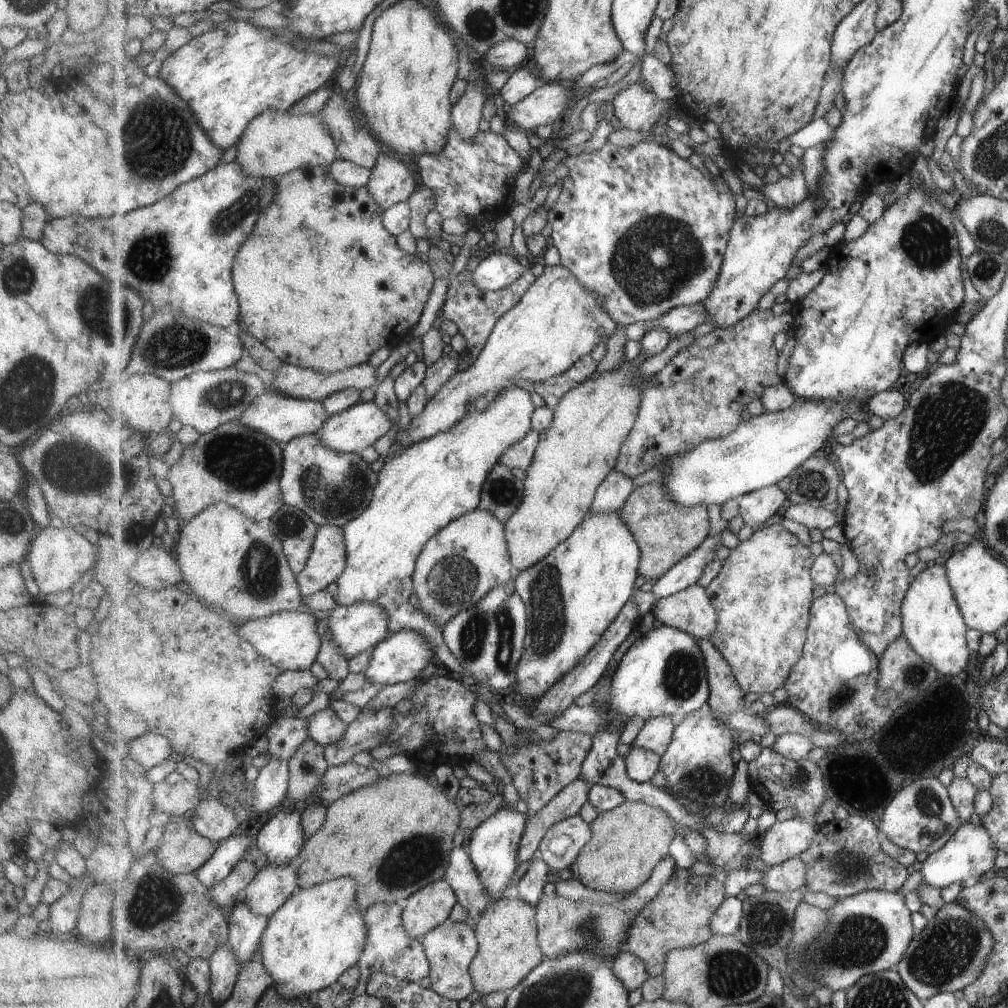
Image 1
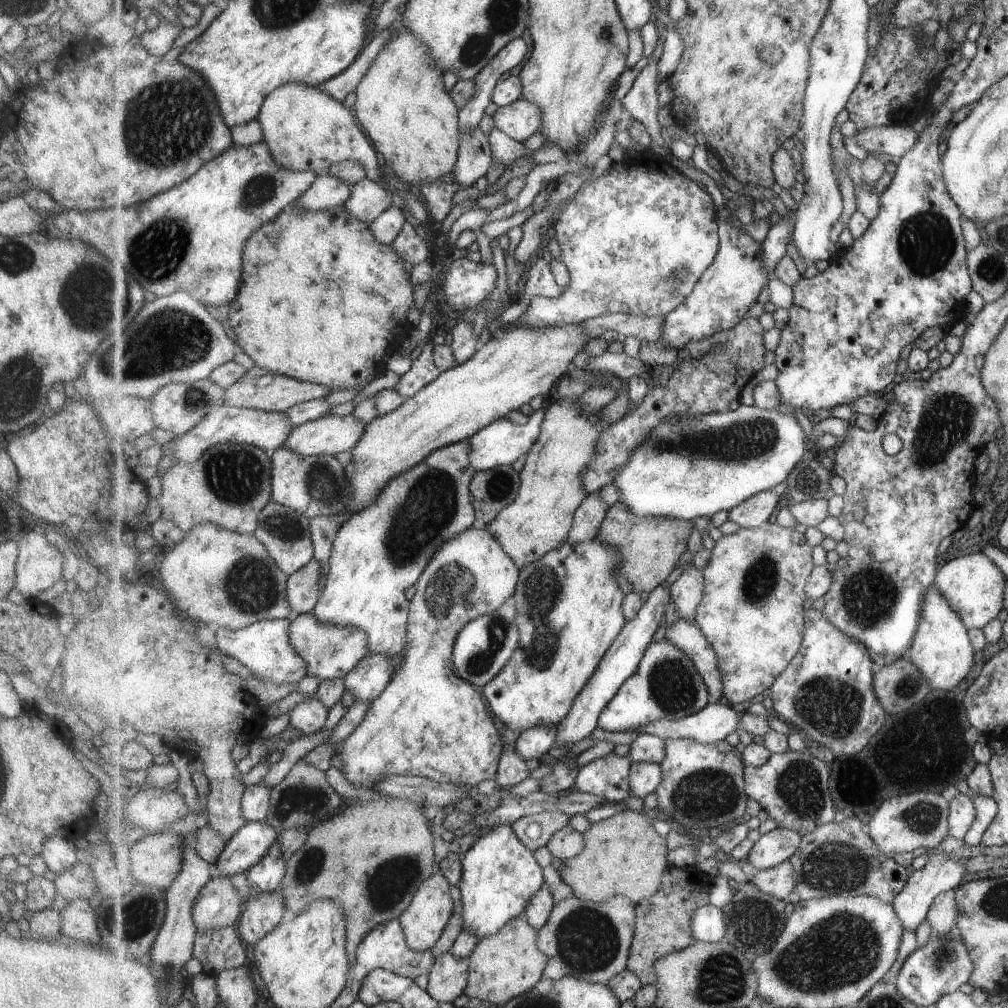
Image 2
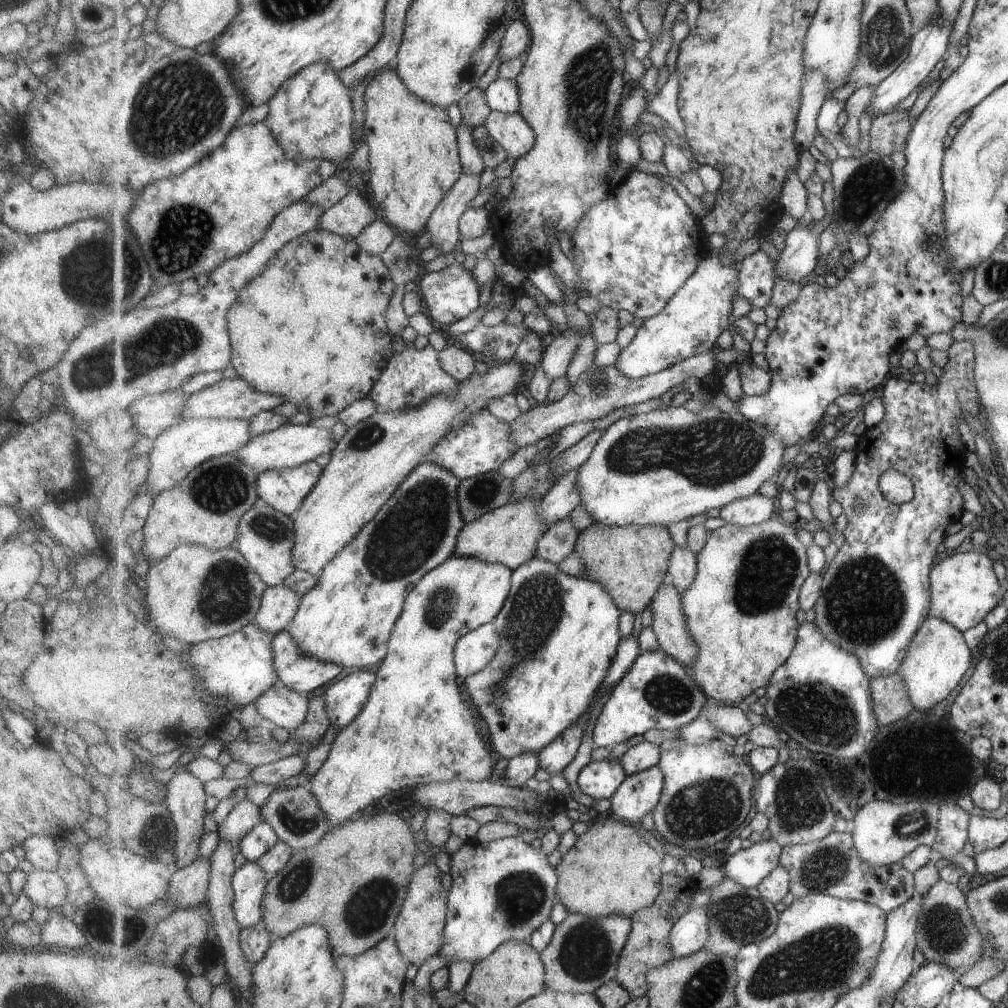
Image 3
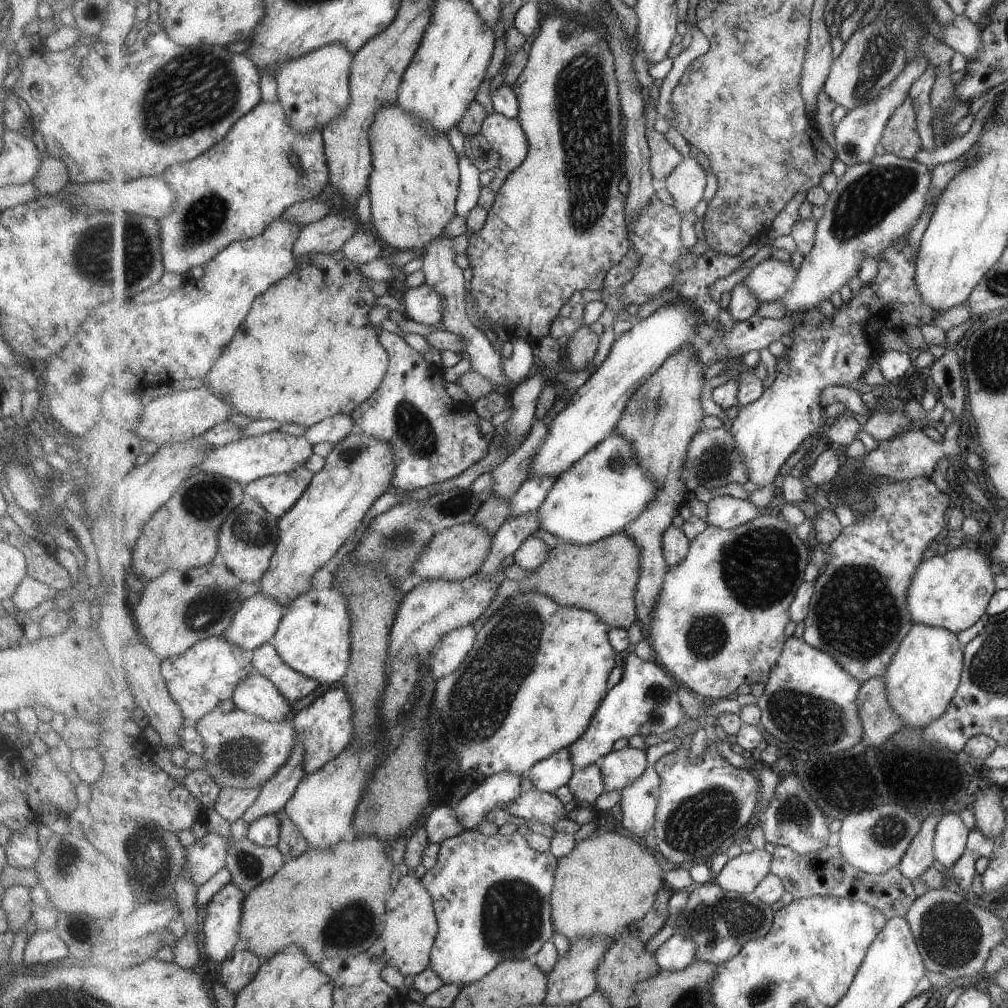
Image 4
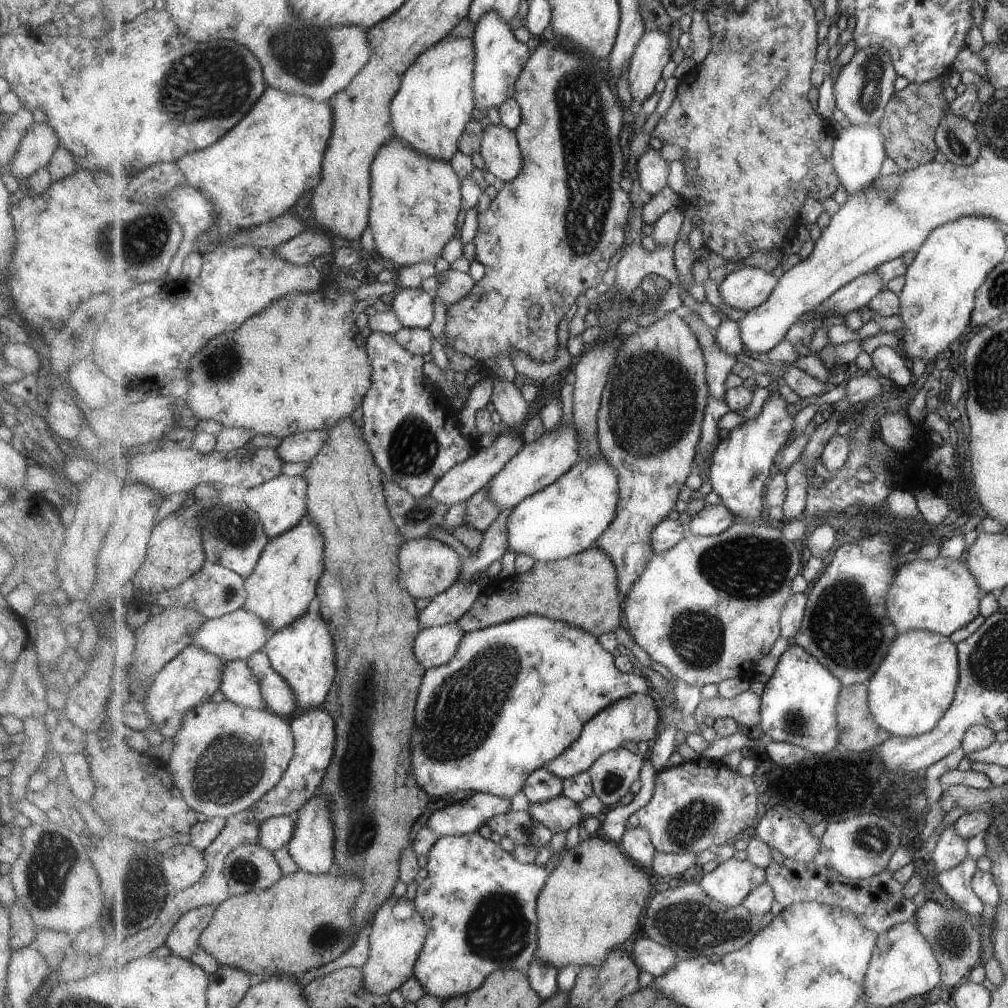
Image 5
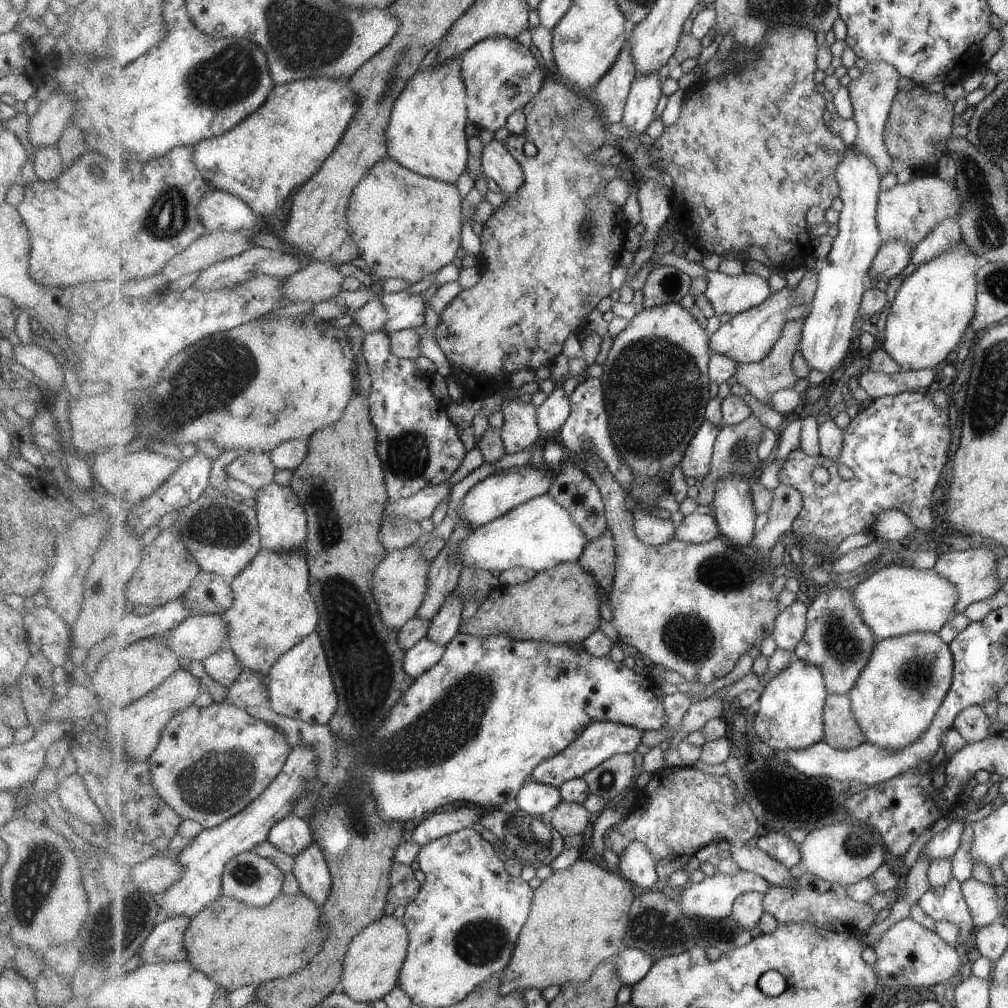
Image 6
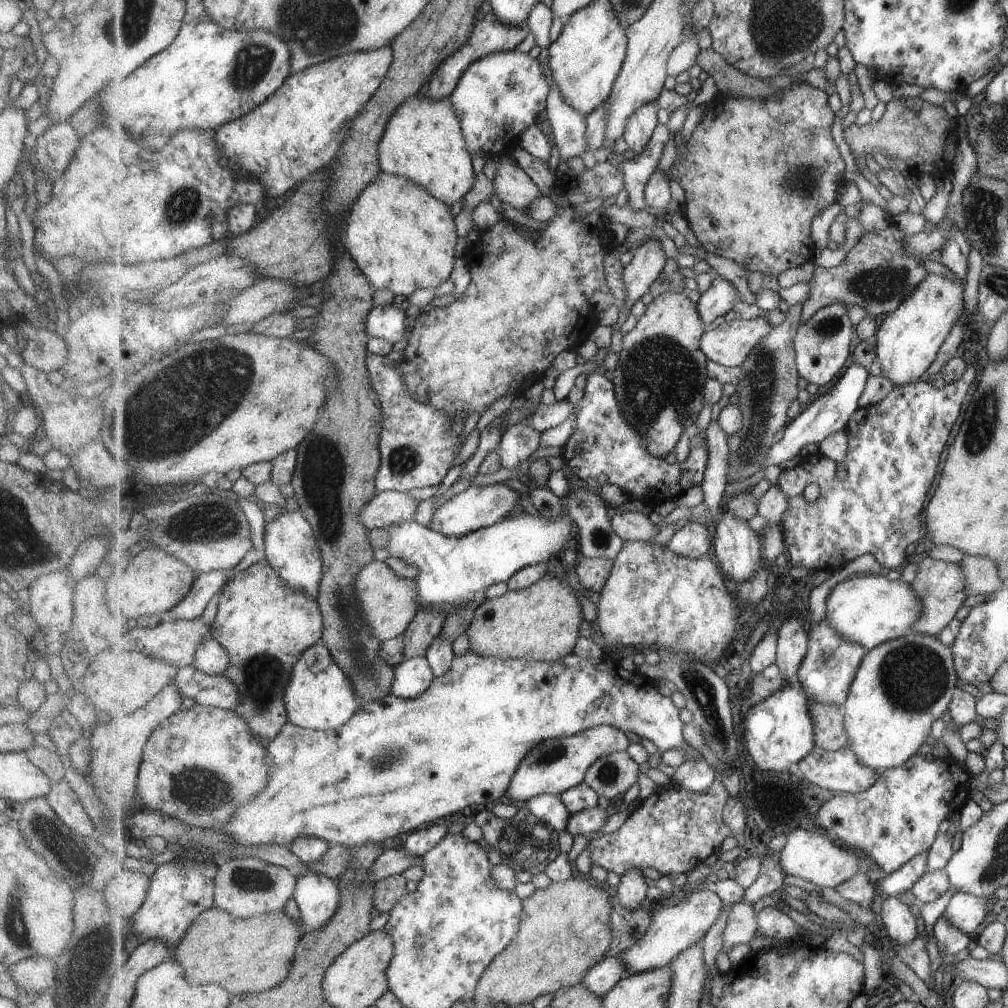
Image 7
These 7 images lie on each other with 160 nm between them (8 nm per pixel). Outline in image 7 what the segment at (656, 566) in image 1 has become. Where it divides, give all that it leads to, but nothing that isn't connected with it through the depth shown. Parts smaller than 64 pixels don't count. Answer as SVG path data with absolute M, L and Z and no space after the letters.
M547 573L527 588L507 590L500 597L483 601L467 637L471 649L487 656L554 661L574 652L581 636L581 622L583 612L575 589L561 575Z

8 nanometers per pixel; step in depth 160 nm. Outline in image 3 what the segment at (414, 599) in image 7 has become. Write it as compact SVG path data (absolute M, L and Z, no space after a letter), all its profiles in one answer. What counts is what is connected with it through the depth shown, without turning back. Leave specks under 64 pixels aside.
M525 496L517 502L508 503L497 510L486 513L474 522L469 522L459 534L458 546L453 556L475 558L481 562L502 563L513 571L525 562L531 562L538 554L538 543L547 532L545 524L539 522L537 506L544 496Z

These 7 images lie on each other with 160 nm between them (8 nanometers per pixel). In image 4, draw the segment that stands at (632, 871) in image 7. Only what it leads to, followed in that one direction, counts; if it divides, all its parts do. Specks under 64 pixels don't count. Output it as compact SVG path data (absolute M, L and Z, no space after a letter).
M651 764L641 778L620 793L622 825L631 834L645 840L649 830L655 828L657 802L661 794L661 776Z

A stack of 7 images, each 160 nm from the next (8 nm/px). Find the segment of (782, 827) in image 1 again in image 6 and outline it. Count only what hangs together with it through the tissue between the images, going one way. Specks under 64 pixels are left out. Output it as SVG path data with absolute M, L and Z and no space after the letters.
M739 868L734 875L725 875L723 872L716 871L713 875L704 877L702 881L698 883L689 883L687 890L685 890L682 896L682 911L688 917L701 917L708 920L708 924L711 921L722 921L723 919L732 916L734 910L734 902L739 895L757 891L766 894L771 888L771 883L762 876L743 870Z

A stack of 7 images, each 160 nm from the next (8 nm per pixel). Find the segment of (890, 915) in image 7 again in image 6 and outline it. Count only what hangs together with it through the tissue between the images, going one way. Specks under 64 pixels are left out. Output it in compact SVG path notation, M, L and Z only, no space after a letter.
M911 917L900 920L887 930L873 951L877 956L873 965L878 972L878 980L889 990L929 988L943 980L950 981L960 969L965 969L959 946L950 946L936 931L928 930Z

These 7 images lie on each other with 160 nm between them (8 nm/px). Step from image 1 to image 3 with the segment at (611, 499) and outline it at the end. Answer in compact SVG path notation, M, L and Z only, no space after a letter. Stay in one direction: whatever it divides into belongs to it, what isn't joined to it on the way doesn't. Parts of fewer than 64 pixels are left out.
M565 518L558 525L551 526L538 543L538 554L535 558L543 558L547 562L559 564L565 558L575 555L575 546L581 536L581 530L573 524L571 518Z

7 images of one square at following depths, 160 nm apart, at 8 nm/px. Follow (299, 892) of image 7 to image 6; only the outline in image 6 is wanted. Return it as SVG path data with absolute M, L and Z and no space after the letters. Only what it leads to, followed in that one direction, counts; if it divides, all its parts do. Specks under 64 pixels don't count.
M316 841L294 856L292 871L299 879L302 892L307 893L321 909L330 897L333 878L330 863Z

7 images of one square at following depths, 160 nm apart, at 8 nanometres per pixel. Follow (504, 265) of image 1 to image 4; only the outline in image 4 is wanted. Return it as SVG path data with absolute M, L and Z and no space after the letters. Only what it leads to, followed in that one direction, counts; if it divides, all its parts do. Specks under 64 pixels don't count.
M429 283L405 289L402 303L404 317L427 326L437 326L445 316L445 298Z

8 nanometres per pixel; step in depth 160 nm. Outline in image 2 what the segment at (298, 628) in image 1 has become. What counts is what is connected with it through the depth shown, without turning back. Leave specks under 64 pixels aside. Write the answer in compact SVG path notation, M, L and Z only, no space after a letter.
M265 619L251 626L233 630L227 627L215 630L216 644L225 655L236 658L249 670L251 677L263 682L299 682L308 675L307 661L294 647L290 637L292 620Z

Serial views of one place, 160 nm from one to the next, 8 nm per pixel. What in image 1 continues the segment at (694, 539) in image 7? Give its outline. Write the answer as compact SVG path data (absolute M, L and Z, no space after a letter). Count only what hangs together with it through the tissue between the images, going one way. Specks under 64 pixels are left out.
M777 484L763 488L755 492L751 492L741 497L740 515L744 524L753 530L761 529L761 526L773 516L777 514L783 504L787 502L788 494L785 494Z

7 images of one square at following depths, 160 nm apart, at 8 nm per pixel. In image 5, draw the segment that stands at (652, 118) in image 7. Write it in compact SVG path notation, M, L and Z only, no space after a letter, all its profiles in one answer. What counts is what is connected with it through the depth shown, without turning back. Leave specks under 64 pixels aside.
M647 30L637 46L637 54L628 70L630 94L635 102L642 104L655 91L661 80L661 72L671 62L673 42L663 30Z

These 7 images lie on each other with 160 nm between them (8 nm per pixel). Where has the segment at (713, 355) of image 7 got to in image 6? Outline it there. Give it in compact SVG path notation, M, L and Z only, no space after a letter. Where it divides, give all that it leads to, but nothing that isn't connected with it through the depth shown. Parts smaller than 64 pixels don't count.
M798 284L796 286L785 285L778 291L773 291L771 296L759 306L750 308L747 312L734 315L729 321L720 325L711 335L711 353L732 358L736 363L760 363L770 355L774 346L783 336L785 325L789 322L786 308L793 308L796 304Z

